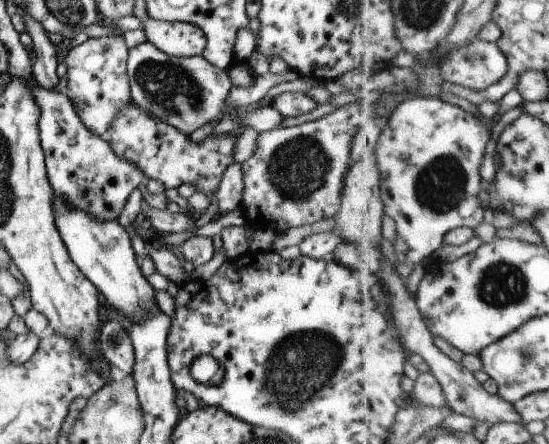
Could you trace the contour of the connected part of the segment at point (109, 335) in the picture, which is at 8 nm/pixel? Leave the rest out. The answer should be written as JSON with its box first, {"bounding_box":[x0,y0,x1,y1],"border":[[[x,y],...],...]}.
{"bounding_box":[99,319,136,375],"border":[[[107,319],[102,322],[99,347],[101,354],[112,367],[131,375],[136,363],[134,345],[130,335],[118,321]]]}

